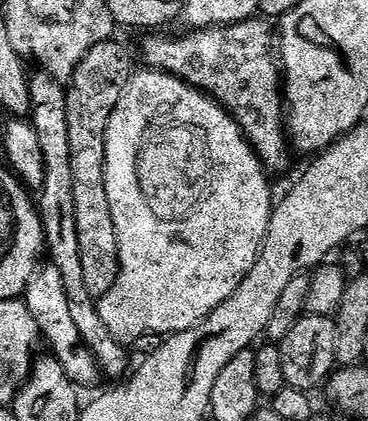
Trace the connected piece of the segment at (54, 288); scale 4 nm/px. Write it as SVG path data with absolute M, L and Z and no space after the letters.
M52 265L42 266L37 276L29 282L23 302L27 305L31 317L35 317L35 325L39 325L44 340L49 341L49 347L53 350L50 351L52 358L57 359L59 365L63 365L67 377L74 385L89 387L96 379L102 378L95 357L79 337L79 328L75 326L71 317L67 306L67 293L63 293L63 276L59 274L59 269L55 269Z

